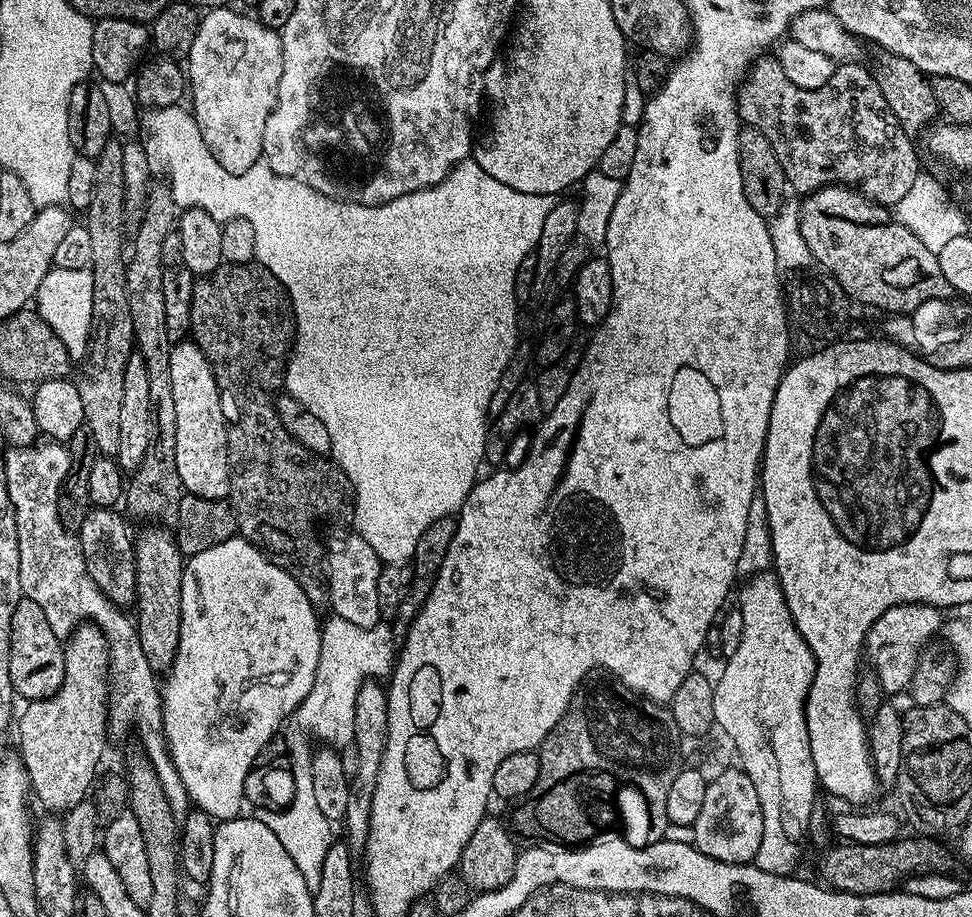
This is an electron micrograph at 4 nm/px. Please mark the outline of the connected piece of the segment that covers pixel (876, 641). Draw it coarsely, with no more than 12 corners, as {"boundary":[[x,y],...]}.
{"boundary":[[896,604],[864,640],[885,693],[912,683],[941,609]]}

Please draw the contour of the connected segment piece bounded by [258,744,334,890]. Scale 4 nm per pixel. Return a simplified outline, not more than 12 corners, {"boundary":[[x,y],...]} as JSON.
{"boundary":[[291,749],[294,798],[258,818],[306,886],[322,878],[333,821],[314,795],[312,752]]}

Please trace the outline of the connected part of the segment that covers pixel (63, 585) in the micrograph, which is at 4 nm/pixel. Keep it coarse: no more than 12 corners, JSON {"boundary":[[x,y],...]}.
{"boundary":[[9,447],[20,591],[54,634],[110,605],[58,518],[70,454]]}

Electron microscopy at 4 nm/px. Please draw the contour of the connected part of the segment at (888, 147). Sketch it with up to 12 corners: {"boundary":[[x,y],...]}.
{"boundary":[[775,55],[736,110],[800,194],[830,184],[895,206],[913,137],[863,63],[818,90]]}

